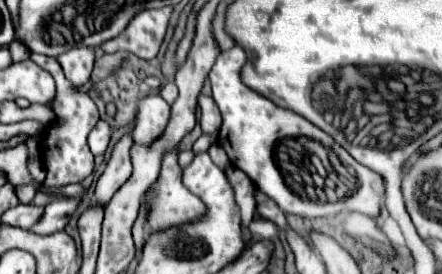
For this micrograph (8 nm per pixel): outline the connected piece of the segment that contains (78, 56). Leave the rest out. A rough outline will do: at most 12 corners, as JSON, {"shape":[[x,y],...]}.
{"shape":[[70,49],[58,59],[74,87],[88,83],[94,49]]}

